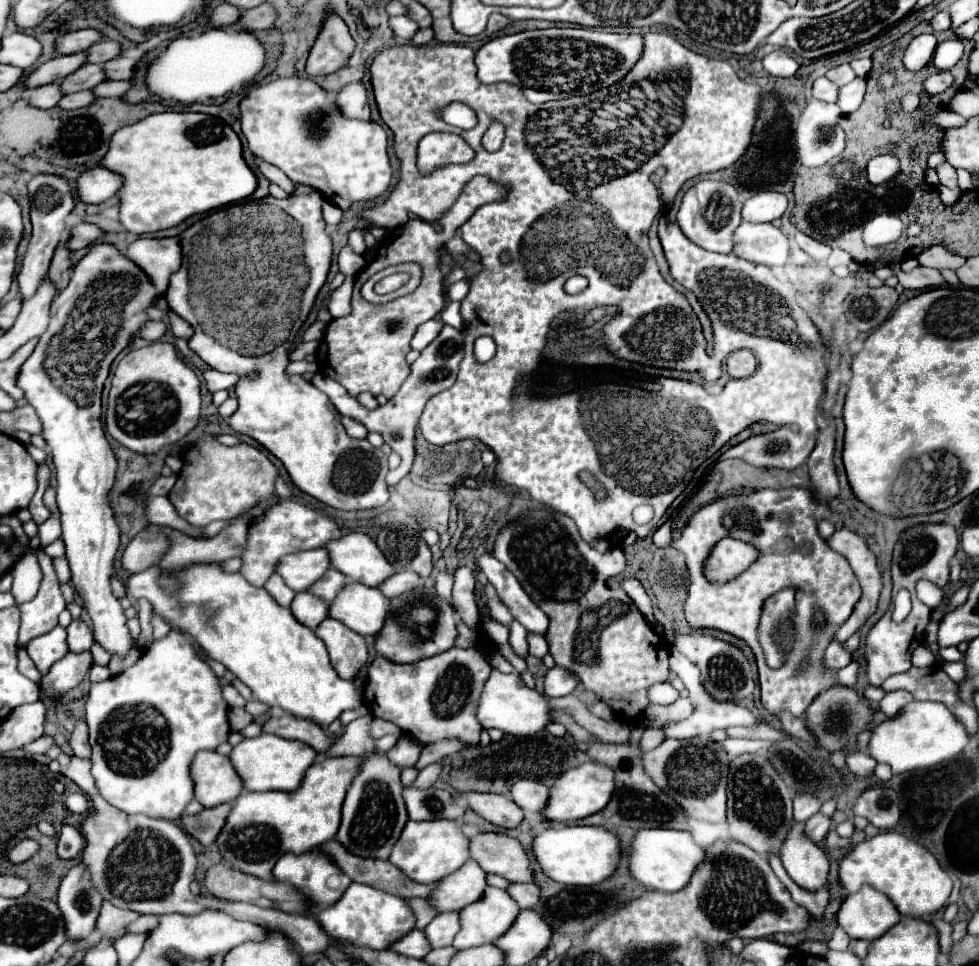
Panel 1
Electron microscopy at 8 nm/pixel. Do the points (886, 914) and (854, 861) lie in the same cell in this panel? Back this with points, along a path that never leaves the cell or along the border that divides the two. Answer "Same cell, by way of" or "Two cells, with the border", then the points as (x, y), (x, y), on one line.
Two cells, with the border (834, 923), (835, 914), (840, 910), (843, 900), (848, 895), (860, 890), (865, 884), (871, 885), (884, 893), (894, 903), (902, 917)

